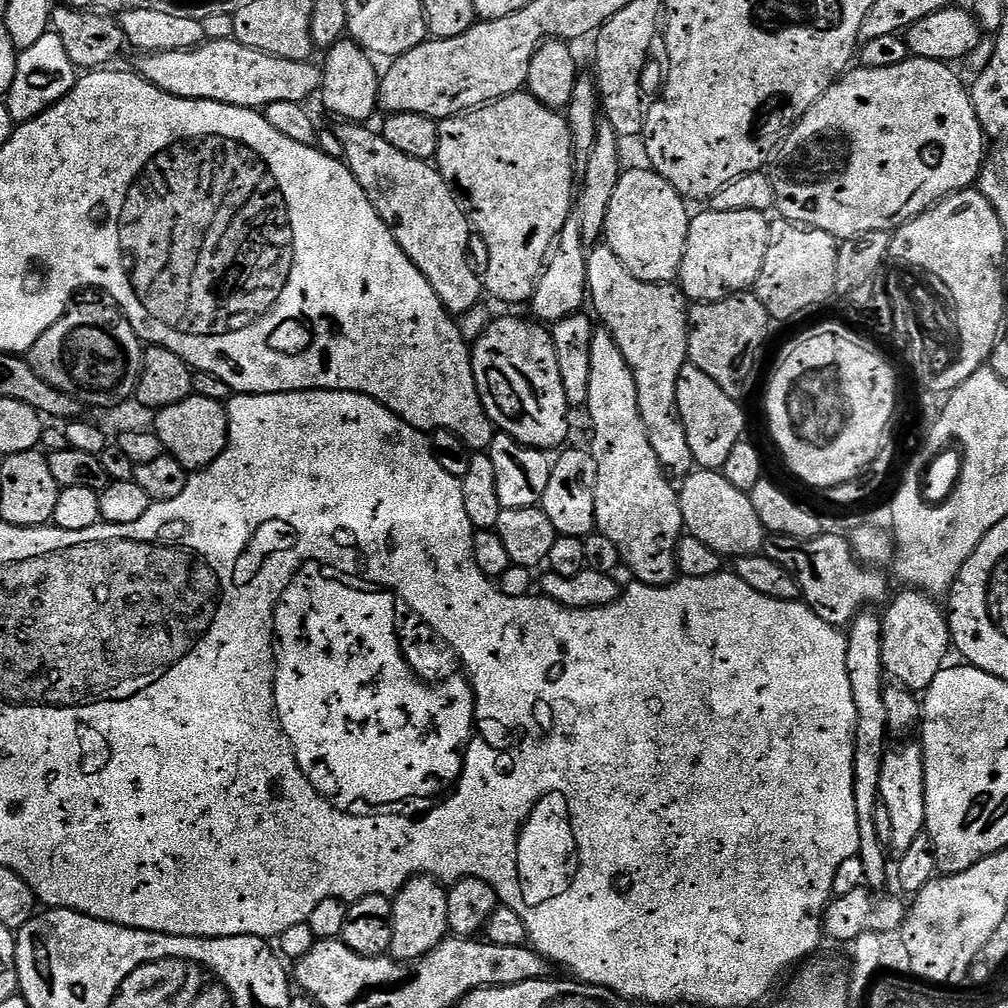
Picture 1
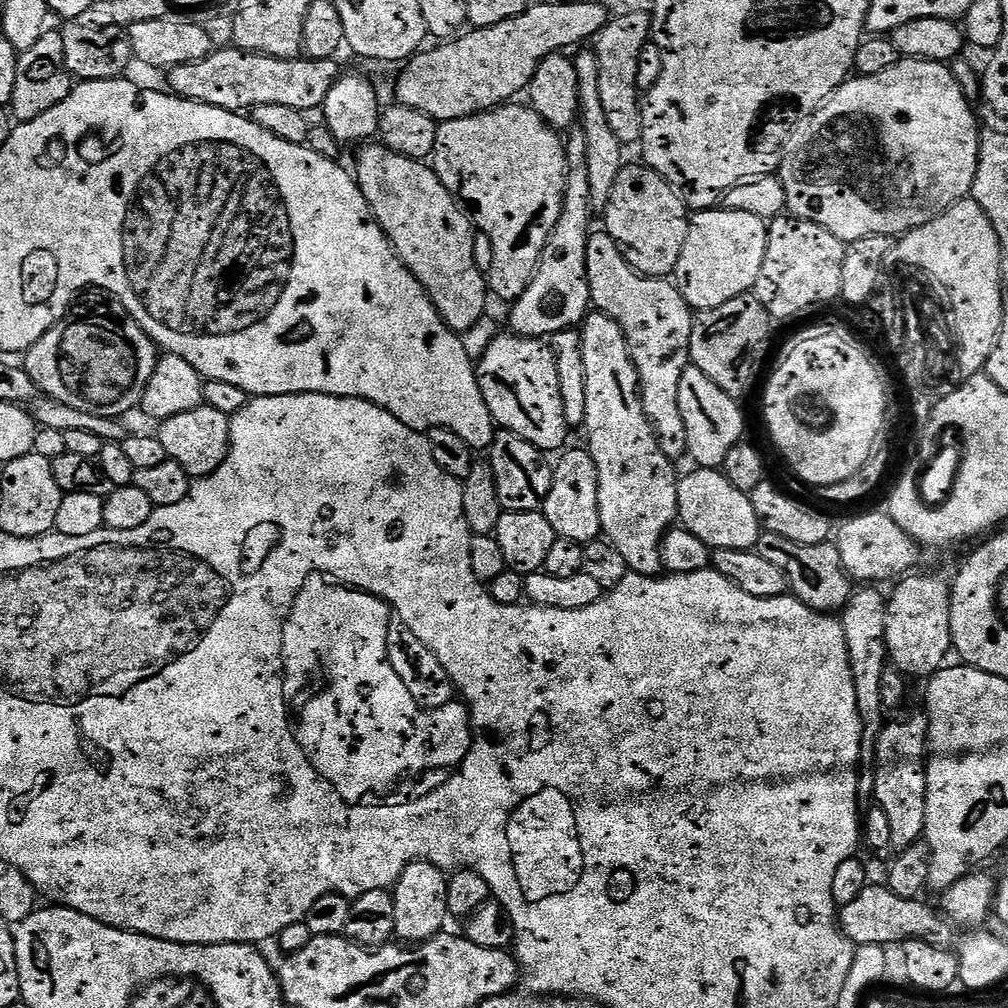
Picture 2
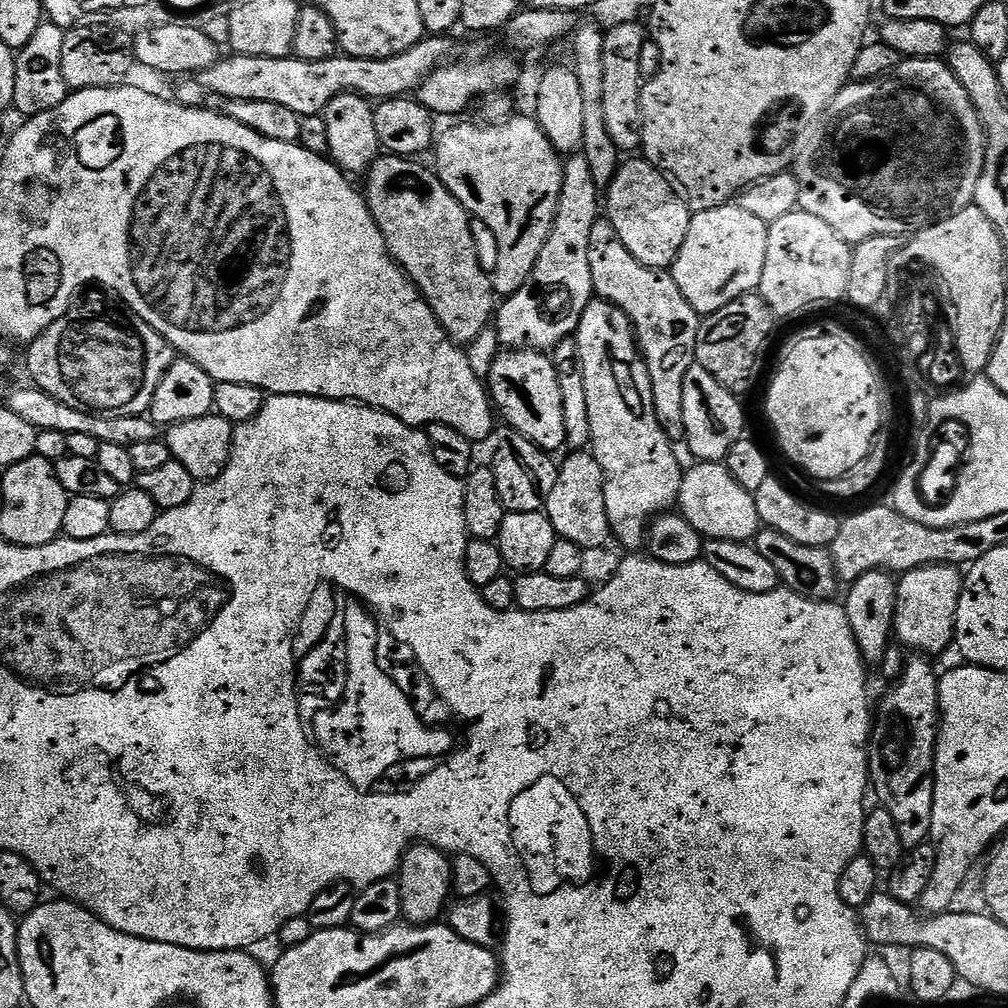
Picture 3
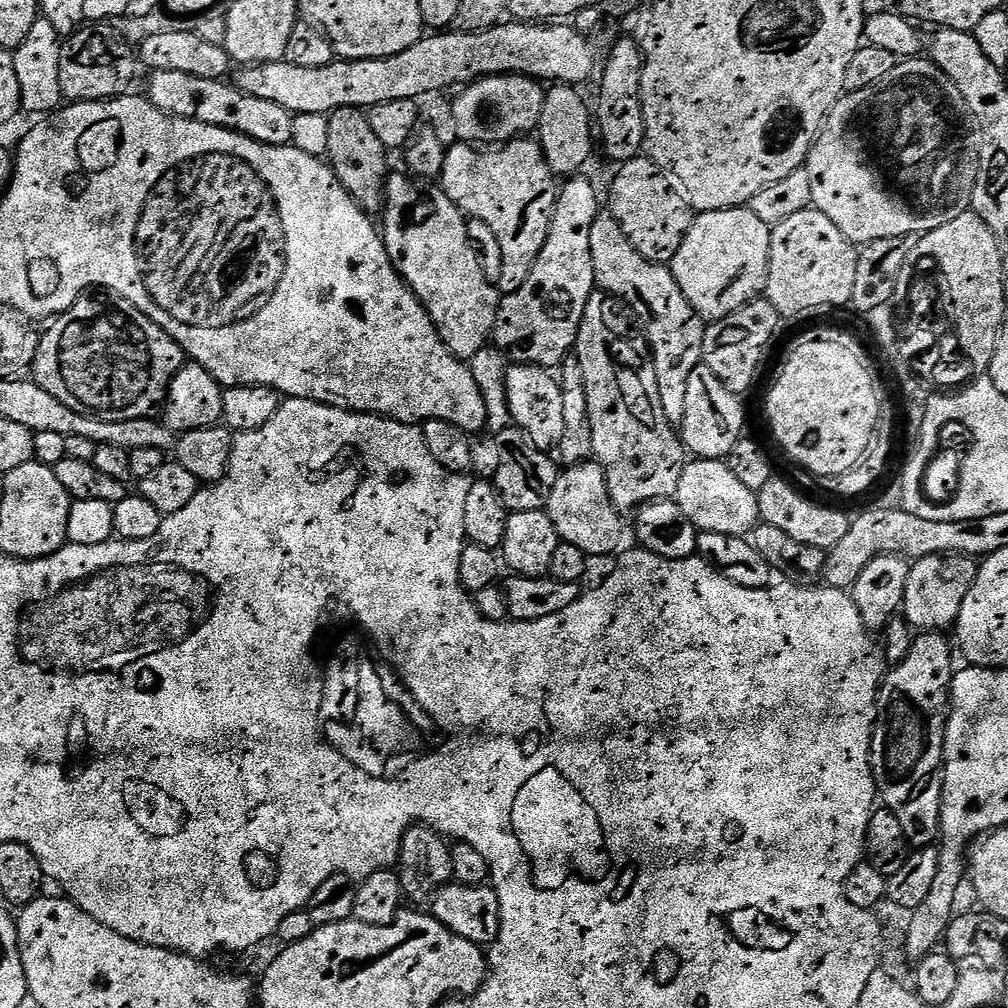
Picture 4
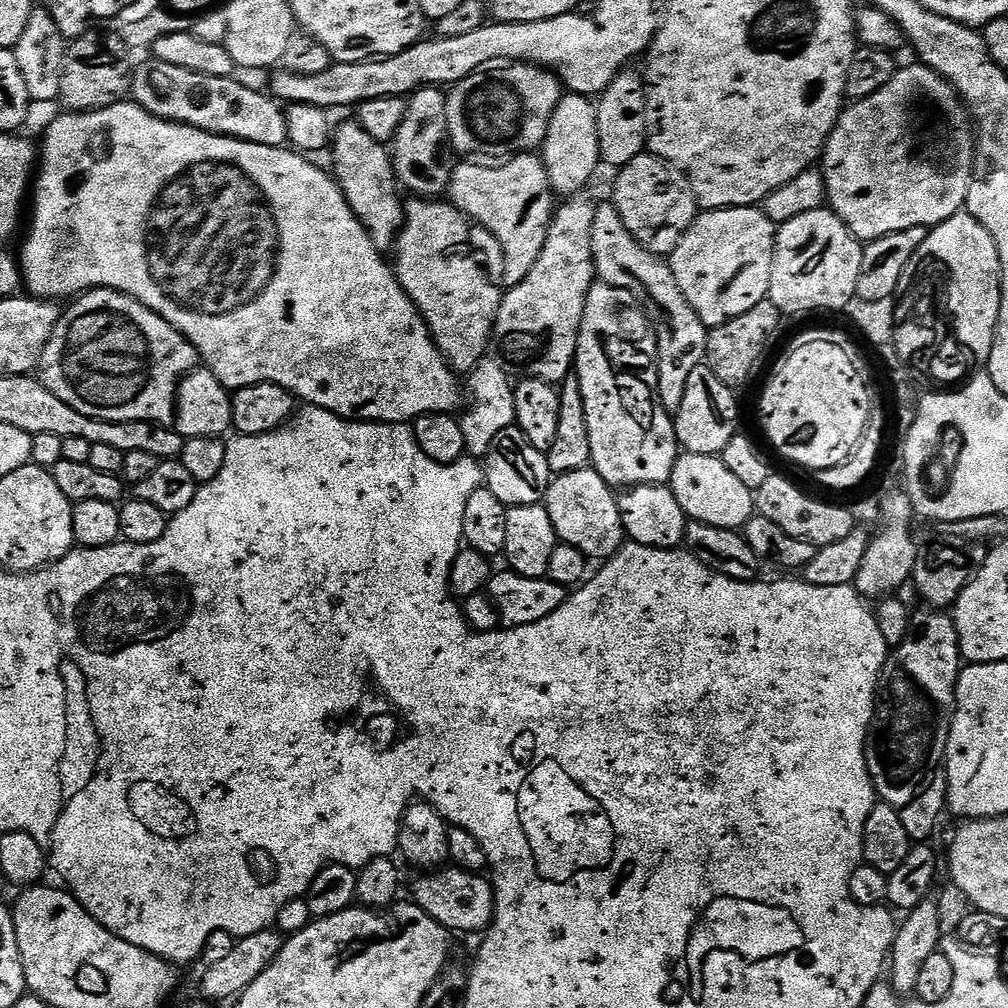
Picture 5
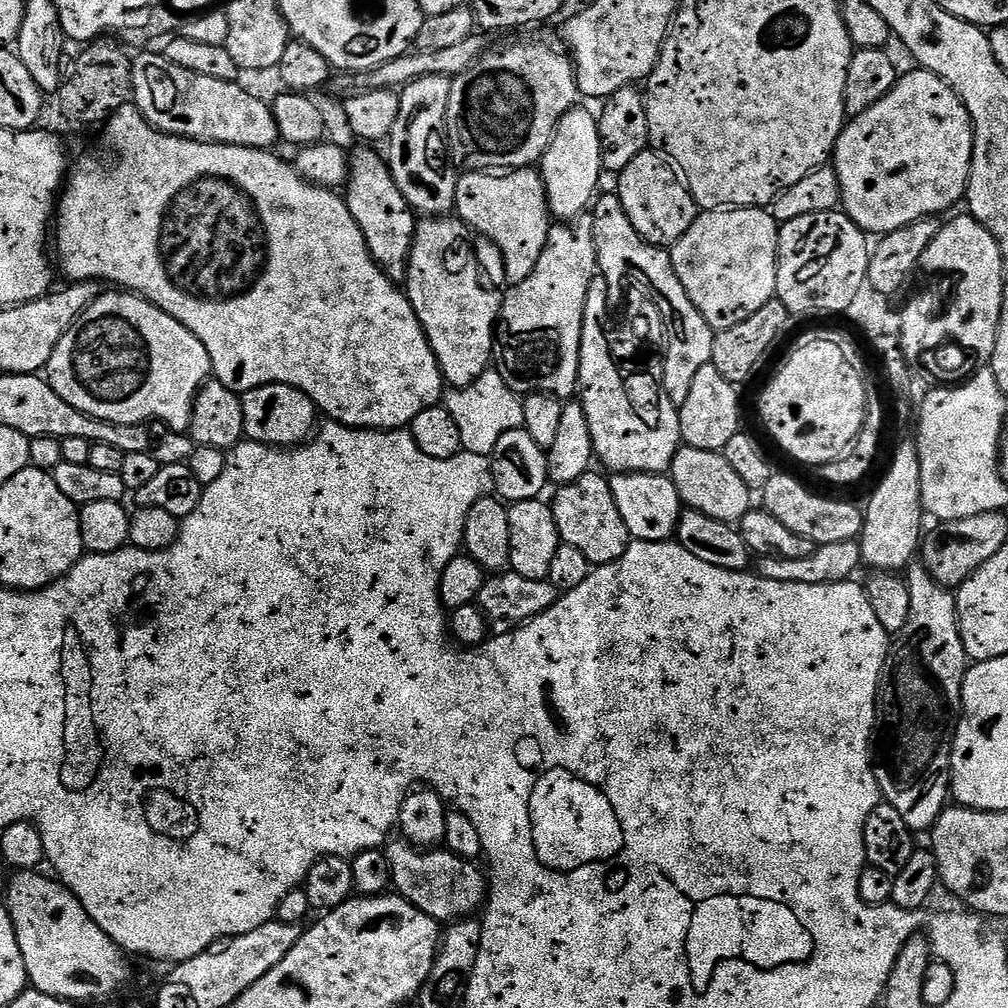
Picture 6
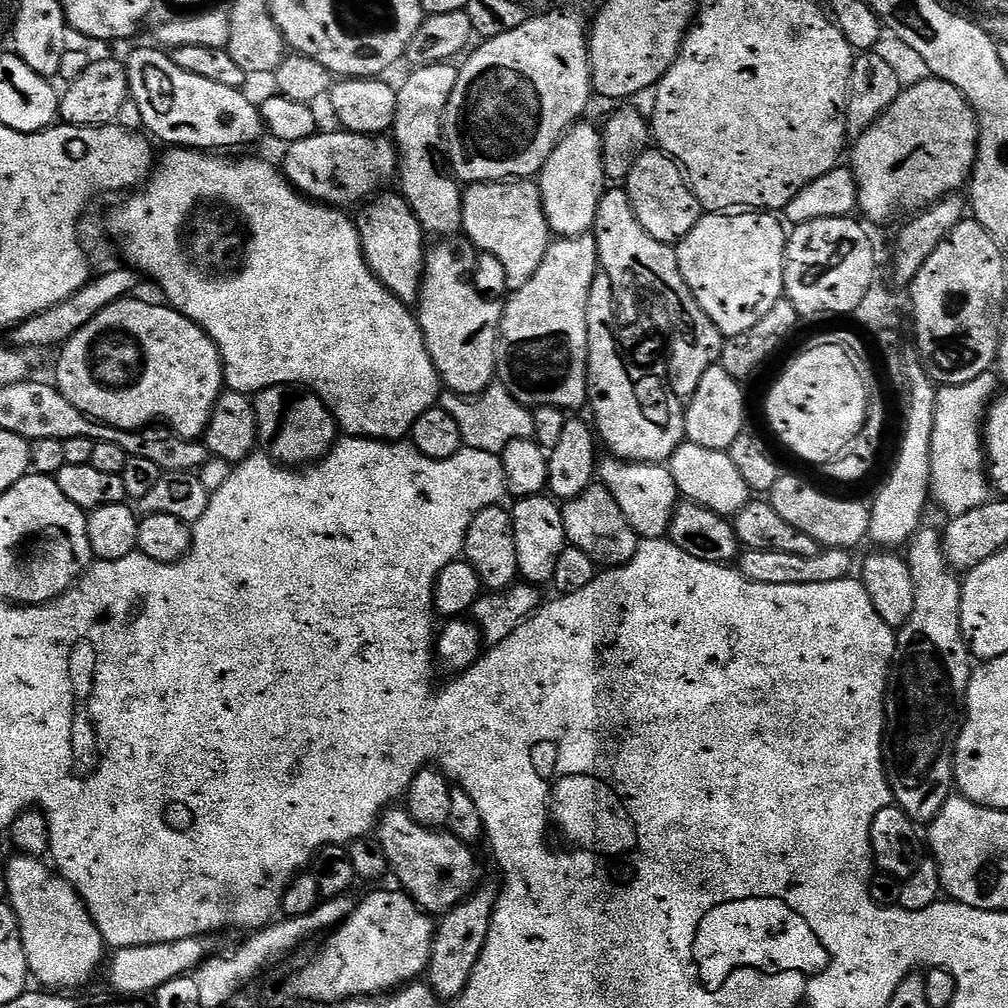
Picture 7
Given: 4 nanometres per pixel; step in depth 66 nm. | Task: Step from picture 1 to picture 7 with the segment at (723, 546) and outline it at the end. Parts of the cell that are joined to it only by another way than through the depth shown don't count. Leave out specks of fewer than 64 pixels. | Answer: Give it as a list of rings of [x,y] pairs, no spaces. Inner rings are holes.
[[[685,442],[672,455],[670,471],[676,483],[676,491],[685,501],[700,504],[722,517],[735,517],[750,502],[750,489],[742,479],[742,474],[738,474],[727,451],[706,450],[697,444]]]

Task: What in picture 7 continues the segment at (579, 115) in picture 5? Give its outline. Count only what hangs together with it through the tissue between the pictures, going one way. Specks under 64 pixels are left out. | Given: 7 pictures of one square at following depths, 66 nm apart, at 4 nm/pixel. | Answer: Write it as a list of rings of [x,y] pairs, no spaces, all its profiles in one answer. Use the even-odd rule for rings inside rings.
[[[577,122],[560,139],[554,154],[538,174],[540,197],[544,207],[544,217],[549,229],[557,237],[587,236],[598,214],[598,202],[606,191],[606,177],[602,162],[601,129],[592,124]]]

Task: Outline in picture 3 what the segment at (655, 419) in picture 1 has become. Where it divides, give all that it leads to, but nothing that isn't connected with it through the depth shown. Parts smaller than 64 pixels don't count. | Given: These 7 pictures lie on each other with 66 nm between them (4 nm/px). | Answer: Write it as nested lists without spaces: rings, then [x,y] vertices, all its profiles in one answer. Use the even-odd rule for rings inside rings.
[[[604,218],[597,220],[594,230],[590,230],[590,278],[593,293],[621,308],[630,318],[644,361],[652,411],[669,440],[683,441],[682,381],[686,379],[686,370],[696,363],[696,339],[702,317],[682,298],[682,290],[678,290],[671,271],[642,266],[622,246],[614,226]]]

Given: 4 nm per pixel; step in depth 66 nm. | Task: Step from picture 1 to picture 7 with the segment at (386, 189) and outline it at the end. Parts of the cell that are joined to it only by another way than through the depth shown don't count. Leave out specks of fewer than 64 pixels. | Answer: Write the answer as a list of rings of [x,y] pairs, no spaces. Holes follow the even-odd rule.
[[[454,238],[451,240],[441,241],[440,244],[434,248],[429,247],[424,257],[424,280],[420,284],[420,298],[418,301],[418,319],[420,321],[420,329],[424,335],[424,341],[428,347],[430,358],[435,364],[436,372],[439,373],[441,383],[452,392],[458,393],[460,396],[470,397],[472,395],[480,395],[488,385],[493,383],[496,373],[496,354],[497,346],[499,344],[499,326],[501,318],[504,316],[504,304],[500,300],[489,300],[477,292],[473,283],[474,270],[477,262],[477,249],[464,238]]]

